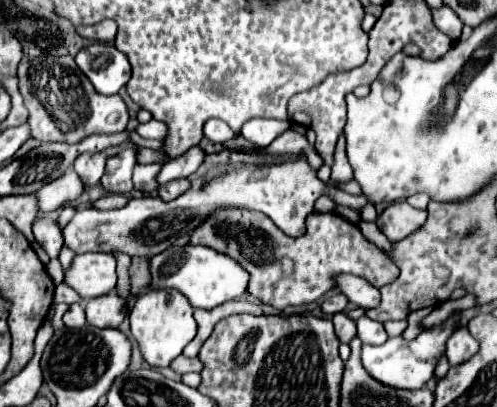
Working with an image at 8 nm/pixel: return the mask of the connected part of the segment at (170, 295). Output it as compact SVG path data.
M147 290L131 306L129 318L131 318L133 340L137 342L145 362L155 368L169 366L197 334L193 308L189 300L181 296L181 292L175 292L175 290Z

